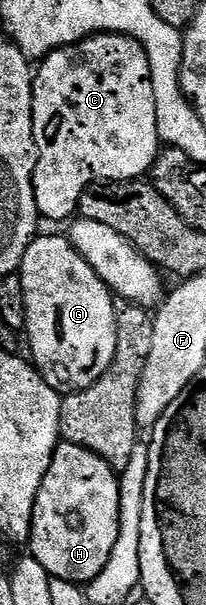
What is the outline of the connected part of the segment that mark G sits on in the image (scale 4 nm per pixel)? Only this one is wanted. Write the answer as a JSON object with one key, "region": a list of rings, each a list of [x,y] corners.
{"region":[[[48,234],[37,236],[26,248],[26,256],[18,271],[22,280],[22,292],[26,300],[26,316],[24,330],[28,334],[26,346],[32,349],[30,355],[37,372],[54,388],[57,395],[76,394],[80,390],[90,388],[100,379],[102,372],[110,368],[110,360],[114,360],[114,352],[118,344],[116,331],[116,302],[108,285],[101,280],[86,264],[86,260],[72,247],[67,237],[55,238]]]}

